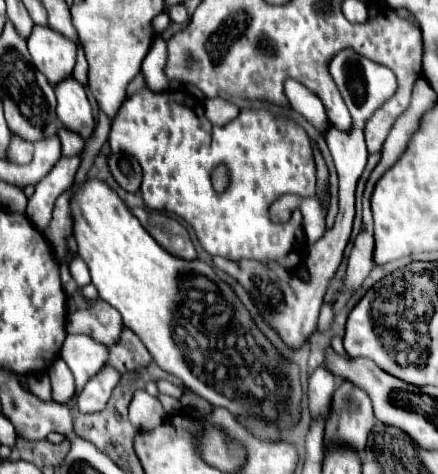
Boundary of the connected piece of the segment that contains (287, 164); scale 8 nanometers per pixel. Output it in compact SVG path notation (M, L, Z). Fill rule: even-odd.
M147 87L133 93L115 117L109 133L111 153L125 153L139 161L143 169L141 195L145 193L145 205L183 217L197 233L199 243L209 255L221 255L227 259L271 259L285 269L295 269L303 263L305 237L301 229L301 213L293 211L291 221L275 225L269 219L269 205L283 193L315 191L315 165L311 159L309 137L301 125L291 119L279 117L267 109L241 109L239 117L225 127L215 127L207 121L203 107L185 91L155 93ZM217 165L227 165L231 173L231 185L225 193L215 193L211 187L211 171Z

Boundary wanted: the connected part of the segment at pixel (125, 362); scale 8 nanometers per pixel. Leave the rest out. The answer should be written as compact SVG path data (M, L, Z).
M123 329L123 335L121 335L119 343L109 347L109 361L107 361L107 365L115 367L119 373L135 371L135 369L147 367L149 363L151 363L149 351L141 343L141 339L133 331L129 331L129 329Z

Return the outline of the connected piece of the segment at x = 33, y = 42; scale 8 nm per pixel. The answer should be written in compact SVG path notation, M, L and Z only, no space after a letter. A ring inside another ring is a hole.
M33 27L27 49L33 65L47 77L49 85L57 85L73 73L75 45L67 43L63 35L55 35L49 27Z

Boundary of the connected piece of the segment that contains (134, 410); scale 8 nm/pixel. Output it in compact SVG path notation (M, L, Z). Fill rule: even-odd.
M139 389L129 405L129 419L131 419L131 423L135 423L137 429L151 431L151 429L163 425L167 415L157 397L151 397L145 389Z

